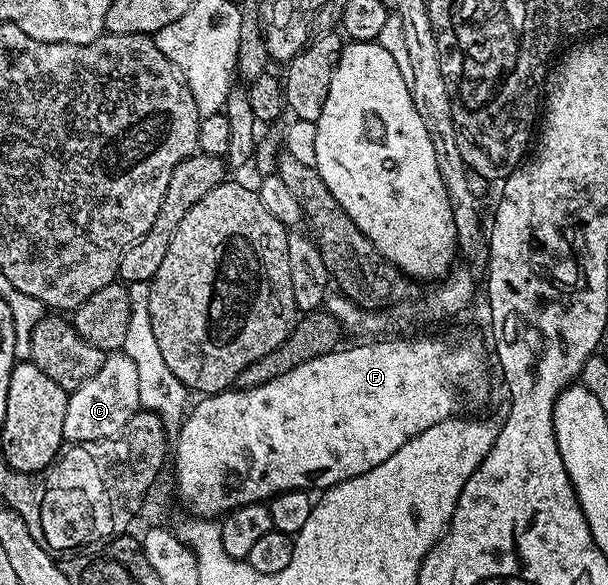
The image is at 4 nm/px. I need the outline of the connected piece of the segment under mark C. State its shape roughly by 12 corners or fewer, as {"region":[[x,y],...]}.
{"region":[[108,354],[68,394],[67,443],[114,439],[140,407],[137,367]]}

